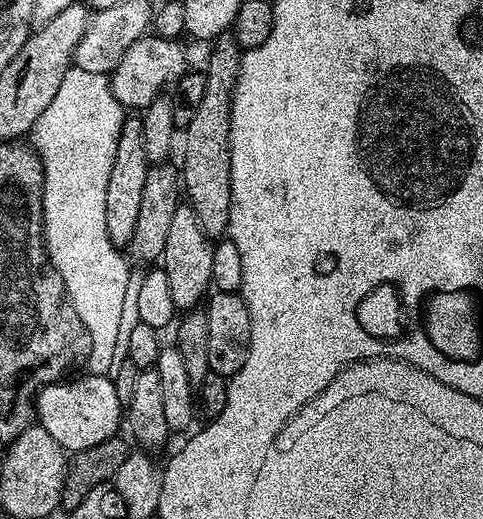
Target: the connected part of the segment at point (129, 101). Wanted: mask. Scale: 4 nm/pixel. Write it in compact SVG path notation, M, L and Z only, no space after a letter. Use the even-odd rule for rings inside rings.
M148 34L133 42L129 50L125 50L121 62L117 62L117 66L109 74L112 97L124 110L146 110L189 71L187 52L181 44L178 39L166 40L164 37Z

